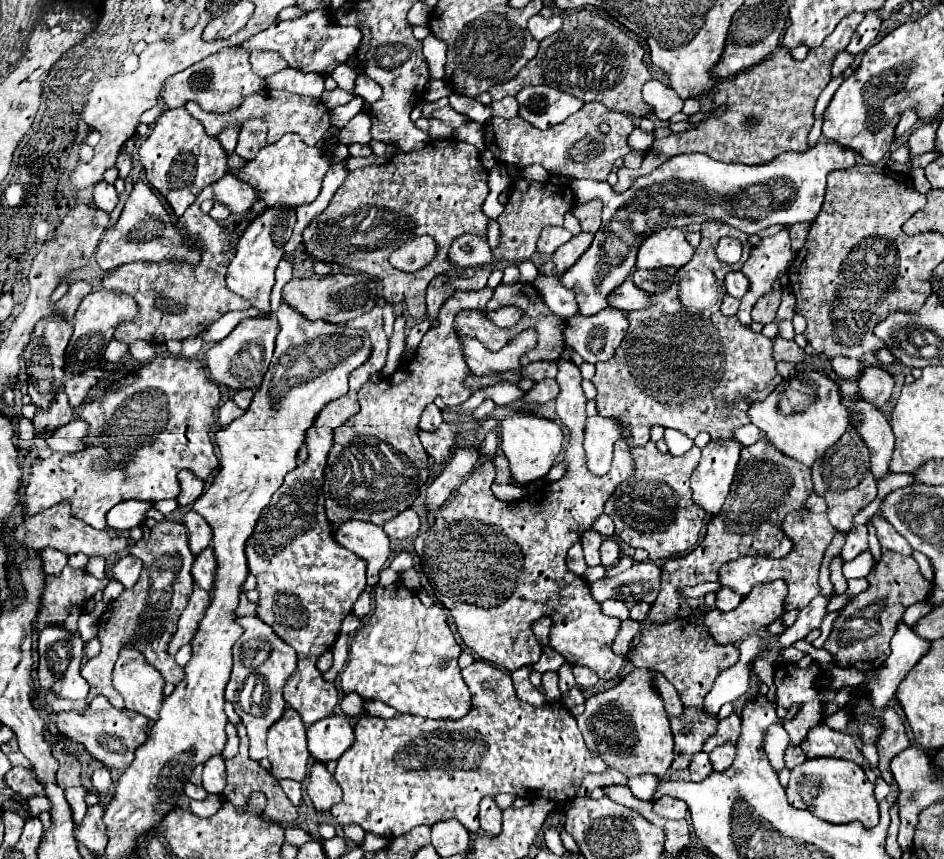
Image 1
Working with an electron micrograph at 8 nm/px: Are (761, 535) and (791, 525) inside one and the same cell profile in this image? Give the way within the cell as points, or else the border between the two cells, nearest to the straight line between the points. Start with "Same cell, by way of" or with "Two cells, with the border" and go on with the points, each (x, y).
Two cells, with the border (731, 561), (747, 556), (776, 559), (785, 557), (792, 550), (793, 543), (791, 538), (786, 537), (781, 530), (781, 520), (790, 511), (805, 508)

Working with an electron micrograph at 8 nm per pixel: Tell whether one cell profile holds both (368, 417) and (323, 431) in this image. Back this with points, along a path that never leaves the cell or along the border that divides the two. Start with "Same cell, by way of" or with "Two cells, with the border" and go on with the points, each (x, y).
Two cells, with the border (326, 511), (325, 496), (323, 494), (324, 473), (328, 455), (334, 444), (335, 430), (360, 412), (358, 394), (360, 389), (371, 380)

